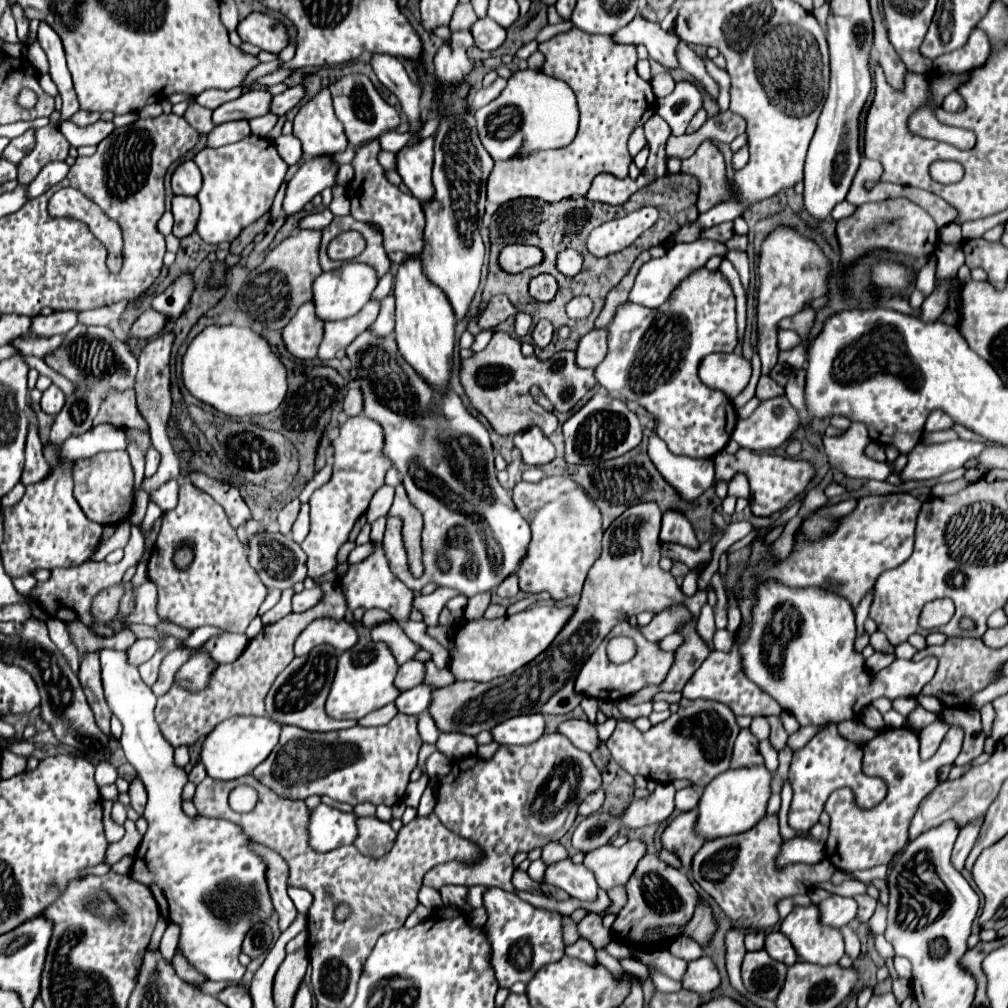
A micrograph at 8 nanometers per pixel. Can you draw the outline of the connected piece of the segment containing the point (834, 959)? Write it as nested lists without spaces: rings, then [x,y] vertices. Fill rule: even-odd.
[[[814,904],[808,908],[796,906],[782,920],[780,932],[790,938],[802,962],[828,966],[838,964],[838,960],[844,956],[844,940],[840,930],[820,924],[818,908]]]

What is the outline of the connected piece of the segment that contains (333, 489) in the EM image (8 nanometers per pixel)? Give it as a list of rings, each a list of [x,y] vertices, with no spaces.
[[[366,416],[348,418],[340,426],[340,434],[332,440],[334,448],[334,474],[328,484],[318,488],[310,496],[310,532],[302,542],[302,550],[308,554],[308,576],[316,578],[330,572],[336,566],[338,548],[348,540],[354,522],[366,512],[374,492],[384,486],[384,476],[392,462],[382,454],[384,434],[378,422]]]

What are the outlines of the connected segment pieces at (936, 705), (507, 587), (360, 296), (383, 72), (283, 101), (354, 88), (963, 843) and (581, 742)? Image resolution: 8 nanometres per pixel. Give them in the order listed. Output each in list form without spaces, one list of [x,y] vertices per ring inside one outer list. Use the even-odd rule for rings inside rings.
[[[918,694],[916,696],[916,700],[926,708],[926,710],[932,710],[932,712],[940,712],[944,706],[942,706],[942,702],[938,700],[938,698],[934,698],[934,696],[926,696],[926,694]]]
[[[514,574],[514,576],[508,576],[498,588],[496,588],[496,594],[500,596],[500,598],[514,598],[514,596],[518,596],[518,592],[520,592],[520,588],[518,588],[518,576]]]
[[[350,262],[350,264],[336,268],[336,270],[322,272],[312,282],[312,300],[314,300],[316,316],[324,322],[344,320],[344,318],[354,316],[370,300],[370,294],[376,288],[376,284],[378,284],[376,272],[368,264],[360,264],[360,262]]]
[[[372,54],[370,64],[372,64],[378,80],[390,92],[394,92],[398,96],[398,100],[402,104],[402,112],[406,114],[408,122],[412,124],[410,130],[418,130],[420,128],[420,114],[418,114],[420,88],[416,84],[412,84],[400,58],[390,56],[390,54]]]
[[[292,86],[286,92],[278,94],[272,98],[272,108],[270,112],[276,116],[284,116],[290,108],[294,108],[298,104],[298,100],[304,96],[304,88],[302,86]]]
[[[358,72],[350,74],[350,76],[342,76],[336,82],[332,82],[328,88],[332,92],[336,116],[344,124],[346,138],[348,138],[350,144],[360,144],[364,140],[378,138],[380,134],[390,132],[390,130],[394,130],[400,124],[398,112],[390,104],[386,104],[382,100],[382,96],[378,94],[378,90],[374,88],[374,84],[370,82],[368,76],[358,74]]]
[[[980,816],[980,820],[972,820],[972,824],[966,824],[960,834],[958,834],[958,840],[954,844],[954,852],[952,852],[952,864],[958,868],[958,870],[964,870],[964,860],[966,856],[970,854],[978,834],[980,834],[980,828],[982,828],[982,822],[984,822],[984,816]]]
[[[566,720],[566,722],[560,724],[558,732],[564,734],[564,736],[568,736],[570,742],[576,748],[580,748],[580,750],[584,750],[588,754],[596,752],[600,748],[600,744],[602,744],[602,740],[598,738],[596,726],[590,724],[590,722],[586,722],[586,720]]]

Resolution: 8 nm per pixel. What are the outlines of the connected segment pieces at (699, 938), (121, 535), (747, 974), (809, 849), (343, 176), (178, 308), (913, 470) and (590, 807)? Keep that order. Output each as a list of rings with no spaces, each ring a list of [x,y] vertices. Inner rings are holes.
[[[702,902],[702,906],[696,908],[694,912],[694,918],[688,922],[688,926],[684,928],[682,936],[690,936],[694,938],[700,946],[706,946],[708,940],[712,938],[716,930],[716,922],[714,922],[714,916],[712,916],[712,910],[706,902]]]
[[[118,524],[114,536],[108,538],[108,540],[102,544],[102,548],[98,548],[98,552],[94,554],[92,560],[94,560],[94,562],[104,560],[112,550],[116,550],[116,548],[124,548],[124,546],[128,544],[128,540],[130,540],[130,524]]]
[[[766,950],[746,952],[742,960],[744,986],[752,994],[758,994],[768,1000],[776,1000],[776,996],[780,994],[784,978],[786,978],[786,970],[788,966],[772,960]]]
[[[794,838],[794,840],[784,840],[782,852],[778,856],[778,864],[790,864],[790,862],[808,862],[808,864],[818,864],[826,858],[824,846],[820,842],[812,842],[808,838]]]
[[[350,163],[343,164],[338,168],[338,174],[336,177],[337,185],[345,186],[347,185],[354,177],[354,170]]]
[[[182,274],[160,296],[154,296],[152,306],[164,312],[170,320],[176,320],[186,310],[192,290],[194,290],[192,274]]]
[[[952,440],[942,444],[918,444],[908,454],[908,466],[902,470],[902,480],[930,480],[938,478],[944,472],[962,468],[968,460],[980,458],[980,452],[986,448],[984,442],[974,440]]]
[[[596,790],[596,792],[592,792],[590,796],[586,796],[586,800],[580,804],[580,808],[578,808],[578,814],[582,816],[582,818],[586,818],[586,816],[590,816],[590,814],[594,814],[596,810],[600,810],[600,806],[604,804],[604,792],[602,790]]]

